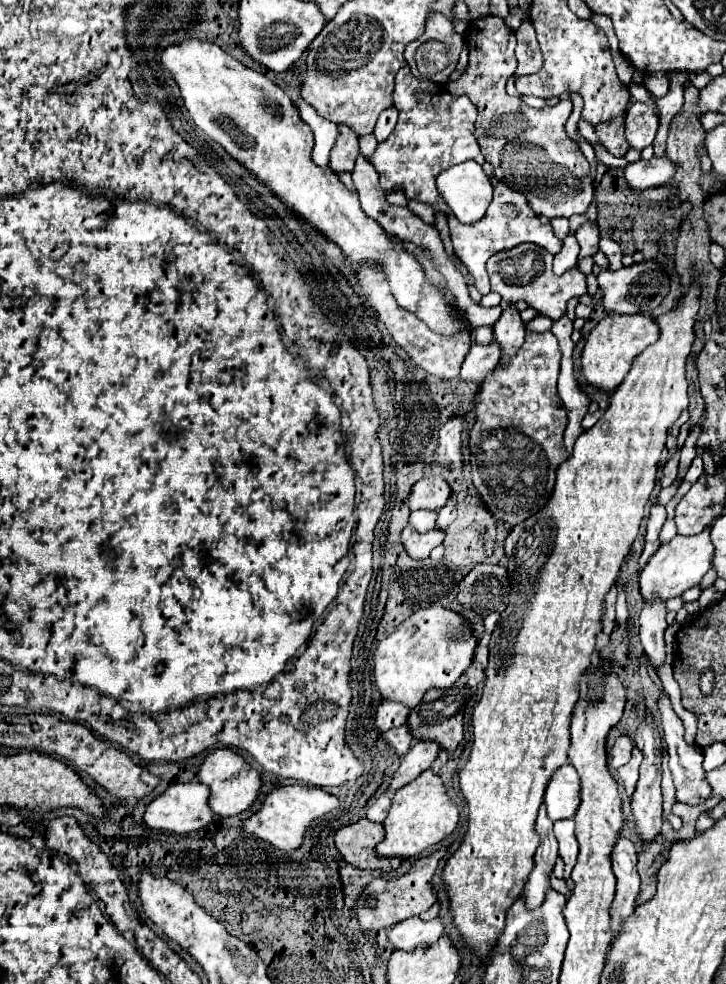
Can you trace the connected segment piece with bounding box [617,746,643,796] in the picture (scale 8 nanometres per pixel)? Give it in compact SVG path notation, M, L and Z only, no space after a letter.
M633 746L629 764L625 764L625 766L621 766L621 768L617 770L617 772L619 772L619 778L621 778L623 786L625 786L627 796L631 796L633 790L635 790L635 784L637 784L637 772L639 772L639 764L641 764L641 760L643 760L641 750L639 750L637 746Z

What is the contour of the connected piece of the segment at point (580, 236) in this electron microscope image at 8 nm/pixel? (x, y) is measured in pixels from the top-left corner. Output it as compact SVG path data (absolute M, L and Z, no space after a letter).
M585 222L577 232L575 238L581 246L579 258L587 258L587 256L595 256L599 250L599 228L595 222Z

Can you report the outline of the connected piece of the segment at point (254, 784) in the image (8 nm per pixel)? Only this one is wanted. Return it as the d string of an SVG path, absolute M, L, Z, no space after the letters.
M217 748L205 756L199 770L199 780L209 786L209 808L219 816L235 816L249 810L261 788L259 772L229 748Z

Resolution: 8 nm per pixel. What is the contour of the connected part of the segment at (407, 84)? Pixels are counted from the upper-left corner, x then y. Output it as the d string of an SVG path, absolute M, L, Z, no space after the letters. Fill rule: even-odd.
M405 66L397 72L395 87L393 91L393 105L399 110L399 122L395 130L389 134L385 142L381 142L375 150L375 154L369 158L369 162L375 166L379 174L379 184L385 192L391 190L393 184L399 184L405 192L407 198L413 198L417 202L425 202L439 210L439 204L445 204L435 190L435 178L441 170L451 168L453 164L461 164L467 160L481 160L481 148L475 138L475 120L477 120L477 110L475 104L467 96L451 96L443 86L425 80L425 78L415 78L411 70Z

